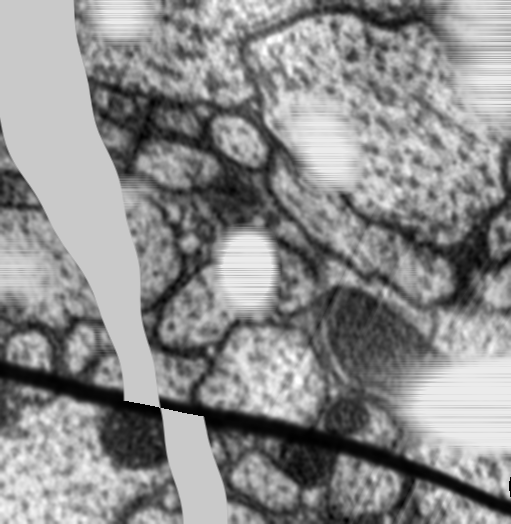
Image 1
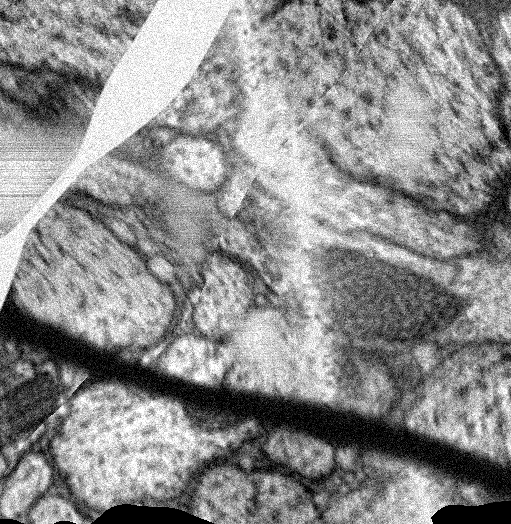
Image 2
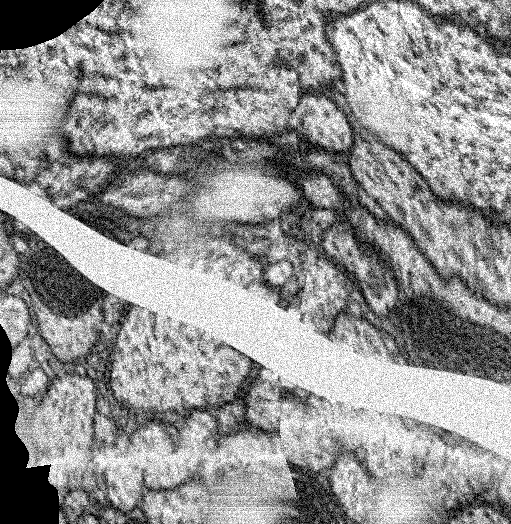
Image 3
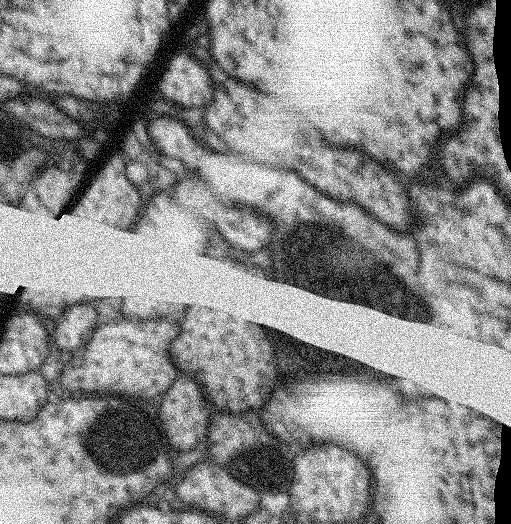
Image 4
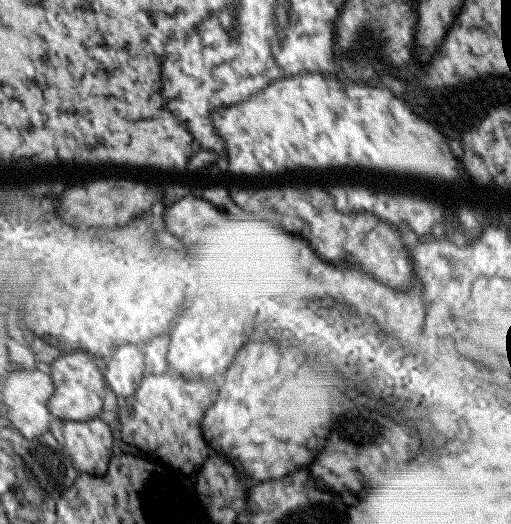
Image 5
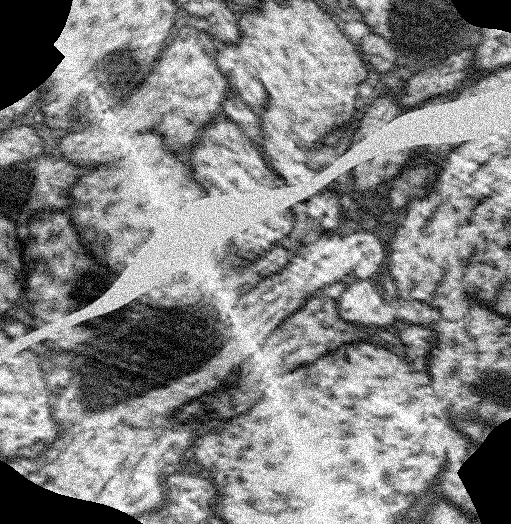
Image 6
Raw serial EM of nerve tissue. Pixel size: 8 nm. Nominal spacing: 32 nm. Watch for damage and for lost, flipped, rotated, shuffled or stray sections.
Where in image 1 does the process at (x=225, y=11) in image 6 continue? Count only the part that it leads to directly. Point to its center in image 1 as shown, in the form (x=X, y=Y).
(x=81, y=344)

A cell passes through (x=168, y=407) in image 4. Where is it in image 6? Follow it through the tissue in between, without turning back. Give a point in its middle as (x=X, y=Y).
(x=95, y=147)

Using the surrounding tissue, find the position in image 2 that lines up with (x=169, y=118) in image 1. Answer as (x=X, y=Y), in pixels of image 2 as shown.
(x=89, y=103)

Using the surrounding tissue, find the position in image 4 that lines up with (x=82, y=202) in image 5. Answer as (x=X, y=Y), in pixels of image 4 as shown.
(x=90, y=147)

